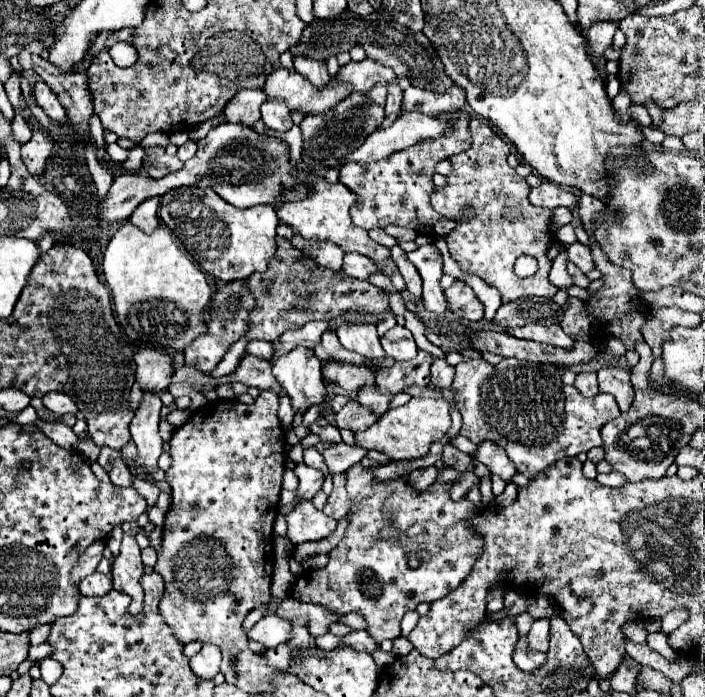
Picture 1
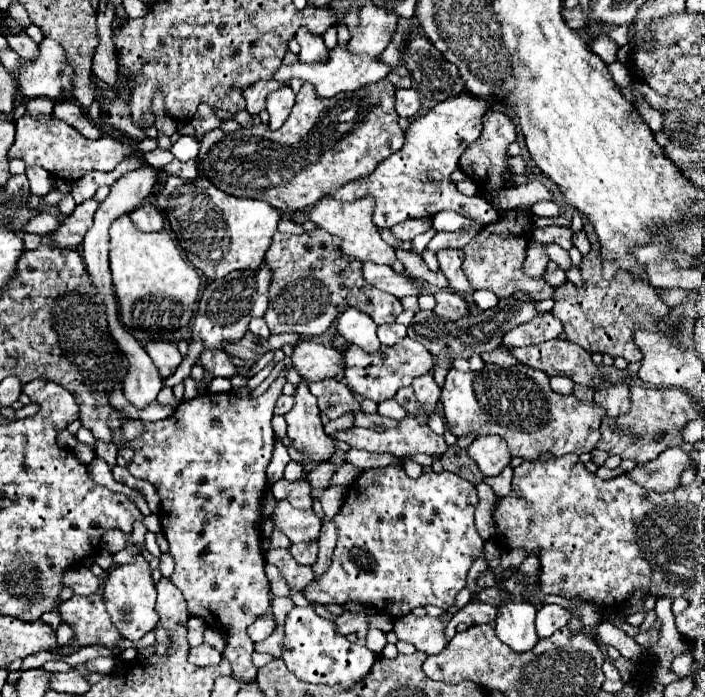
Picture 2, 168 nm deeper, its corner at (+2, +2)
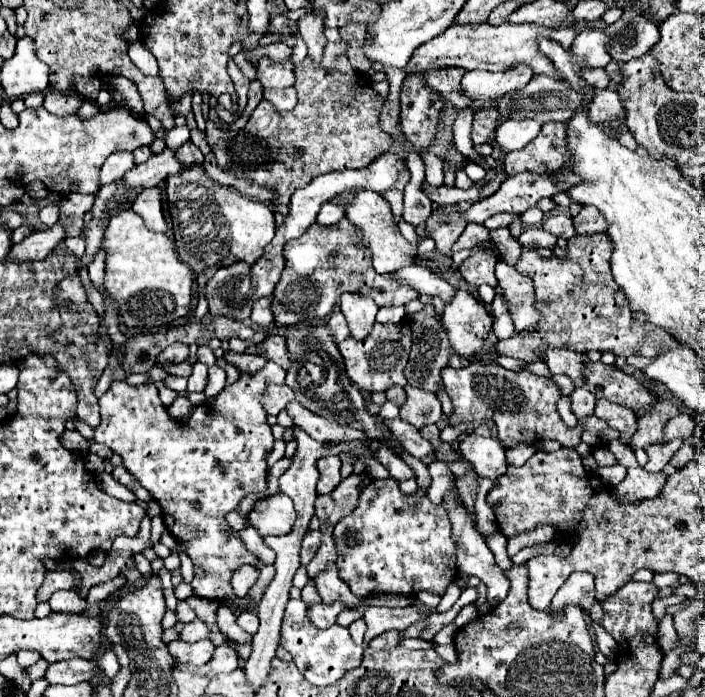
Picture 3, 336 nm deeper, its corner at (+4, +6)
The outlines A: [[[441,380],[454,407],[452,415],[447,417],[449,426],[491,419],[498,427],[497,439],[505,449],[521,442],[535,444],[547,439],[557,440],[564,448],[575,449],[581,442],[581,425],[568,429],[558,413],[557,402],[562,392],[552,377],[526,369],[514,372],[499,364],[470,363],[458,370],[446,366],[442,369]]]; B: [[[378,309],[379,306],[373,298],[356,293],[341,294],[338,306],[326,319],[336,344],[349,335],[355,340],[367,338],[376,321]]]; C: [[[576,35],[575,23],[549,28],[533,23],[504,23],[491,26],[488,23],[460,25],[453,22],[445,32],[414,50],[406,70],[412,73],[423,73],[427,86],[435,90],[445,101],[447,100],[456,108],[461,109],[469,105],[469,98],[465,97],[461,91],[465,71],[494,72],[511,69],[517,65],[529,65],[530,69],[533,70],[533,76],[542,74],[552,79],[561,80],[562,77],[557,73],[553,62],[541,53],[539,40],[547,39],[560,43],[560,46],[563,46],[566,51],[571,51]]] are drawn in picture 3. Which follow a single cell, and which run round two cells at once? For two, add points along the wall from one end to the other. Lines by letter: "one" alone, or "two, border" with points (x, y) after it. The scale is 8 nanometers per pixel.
A: one
B: two, border (336, 307), (343, 314), (350, 334)
C: two, border (464, 71), (460, 67), (444, 67), (422, 72)

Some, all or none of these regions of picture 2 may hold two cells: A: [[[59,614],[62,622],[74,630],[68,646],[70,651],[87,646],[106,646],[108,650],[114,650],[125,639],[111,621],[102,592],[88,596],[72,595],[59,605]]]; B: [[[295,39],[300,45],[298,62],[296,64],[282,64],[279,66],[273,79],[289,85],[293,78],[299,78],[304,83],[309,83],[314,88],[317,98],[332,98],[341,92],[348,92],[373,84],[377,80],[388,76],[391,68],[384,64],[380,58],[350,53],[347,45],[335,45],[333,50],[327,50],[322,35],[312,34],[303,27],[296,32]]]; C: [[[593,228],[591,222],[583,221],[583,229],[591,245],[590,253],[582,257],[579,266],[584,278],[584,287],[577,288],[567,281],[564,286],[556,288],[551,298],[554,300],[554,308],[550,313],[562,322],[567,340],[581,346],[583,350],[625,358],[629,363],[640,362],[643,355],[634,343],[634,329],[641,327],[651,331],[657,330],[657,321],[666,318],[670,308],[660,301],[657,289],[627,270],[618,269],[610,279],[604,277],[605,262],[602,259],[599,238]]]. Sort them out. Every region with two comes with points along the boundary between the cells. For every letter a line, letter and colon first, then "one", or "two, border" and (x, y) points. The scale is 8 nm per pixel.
A: one
B: two, border (329, 50), (324, 62), (299, 61)
C: one

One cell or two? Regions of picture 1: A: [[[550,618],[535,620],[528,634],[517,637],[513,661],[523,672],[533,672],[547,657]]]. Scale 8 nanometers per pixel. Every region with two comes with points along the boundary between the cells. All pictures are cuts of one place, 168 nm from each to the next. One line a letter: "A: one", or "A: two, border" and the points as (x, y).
A: two, border (527, 635), (526, 642), (532, 649), (546, 653)

